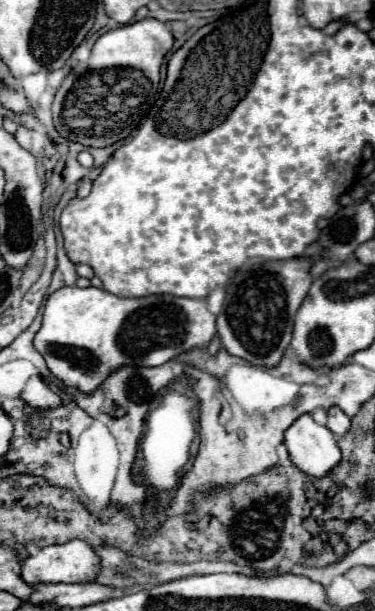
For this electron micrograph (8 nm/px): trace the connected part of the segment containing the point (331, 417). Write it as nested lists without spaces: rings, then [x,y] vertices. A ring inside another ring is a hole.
[[[330,406],[330,408],[328,408],[326,426],[328,426],[336,436],[342,436],[342,434],[346,434],[346,430],[350,430],[350,418],[348,418],[338,406]]]

